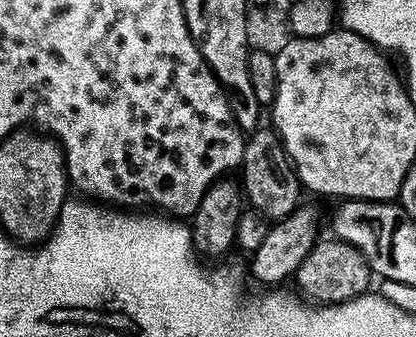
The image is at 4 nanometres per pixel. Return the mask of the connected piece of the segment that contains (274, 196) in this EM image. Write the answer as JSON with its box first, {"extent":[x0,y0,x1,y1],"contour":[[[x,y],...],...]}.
{"extent":[240,128,304,223],"contour":[[[259,128],[249,138],[246,156],[240,166],[243,185],[241,188],[249,208],[251,205],[260,216],[271,217],[271,222],[277,223],[293,215],[295,209],[299,208],[301,201],[298,200],[304,197],[304,190],[277,136],[269,128],[266,129]]]}

